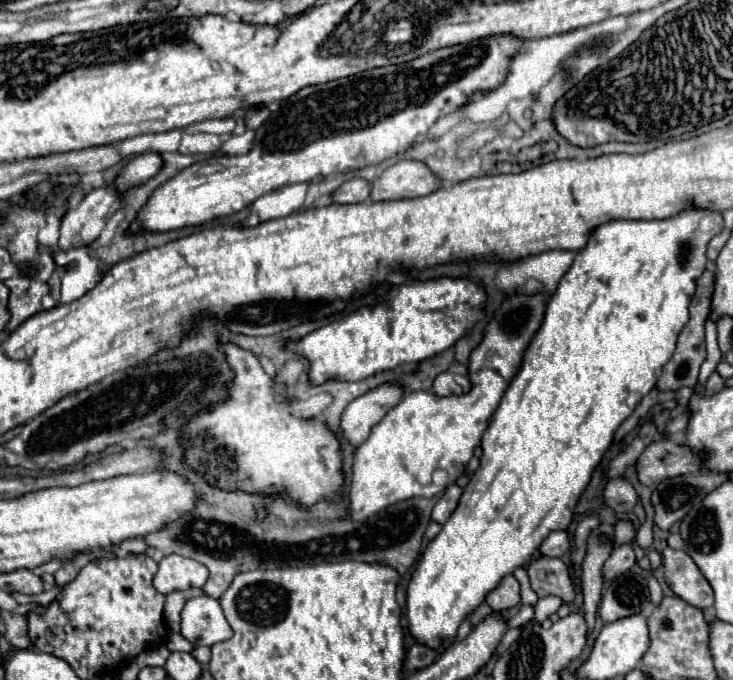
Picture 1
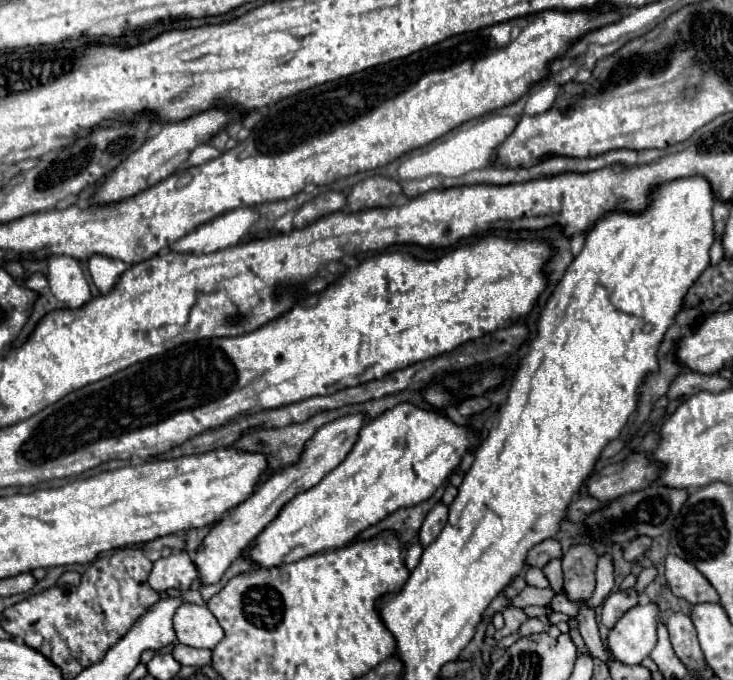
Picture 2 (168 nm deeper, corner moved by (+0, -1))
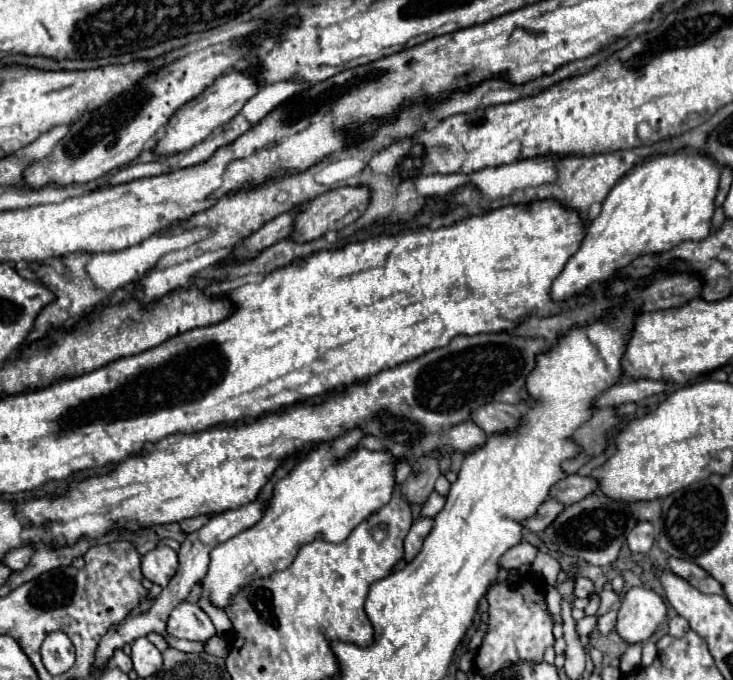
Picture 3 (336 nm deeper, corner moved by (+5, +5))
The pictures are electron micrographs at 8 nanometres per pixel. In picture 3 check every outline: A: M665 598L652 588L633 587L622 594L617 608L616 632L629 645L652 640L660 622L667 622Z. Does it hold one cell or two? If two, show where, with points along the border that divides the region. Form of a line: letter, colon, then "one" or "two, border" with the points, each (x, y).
A: one

